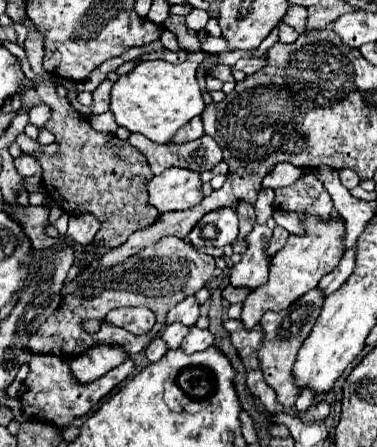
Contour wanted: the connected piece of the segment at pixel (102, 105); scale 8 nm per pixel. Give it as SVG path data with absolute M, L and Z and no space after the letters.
M105 79L95 91L93 91L93 105L91 105L91 113L99 115L99 113L107 113L109 111L109 95L111 95L111 79Z

